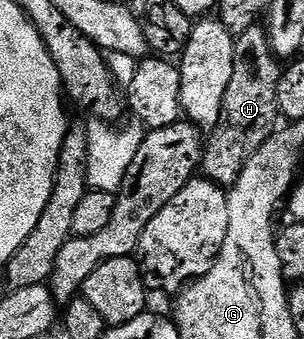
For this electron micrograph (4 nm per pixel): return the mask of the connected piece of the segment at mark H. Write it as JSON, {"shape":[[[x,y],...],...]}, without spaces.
{"shape":[[[257,24],[246,28],[235,39],[234,73],[230,75],[230,84],[226,84],[226,96],[222,104],[222,116],[218,124],[211,127],[204,142],[202,159],[203,177],[209,178],[225,188],[231,188],[238,180],[246,160],[262,148],[262,144],[277,129],[278,80],[282,69],[281,59],[277,58],[268,39],[267,29]]]}

